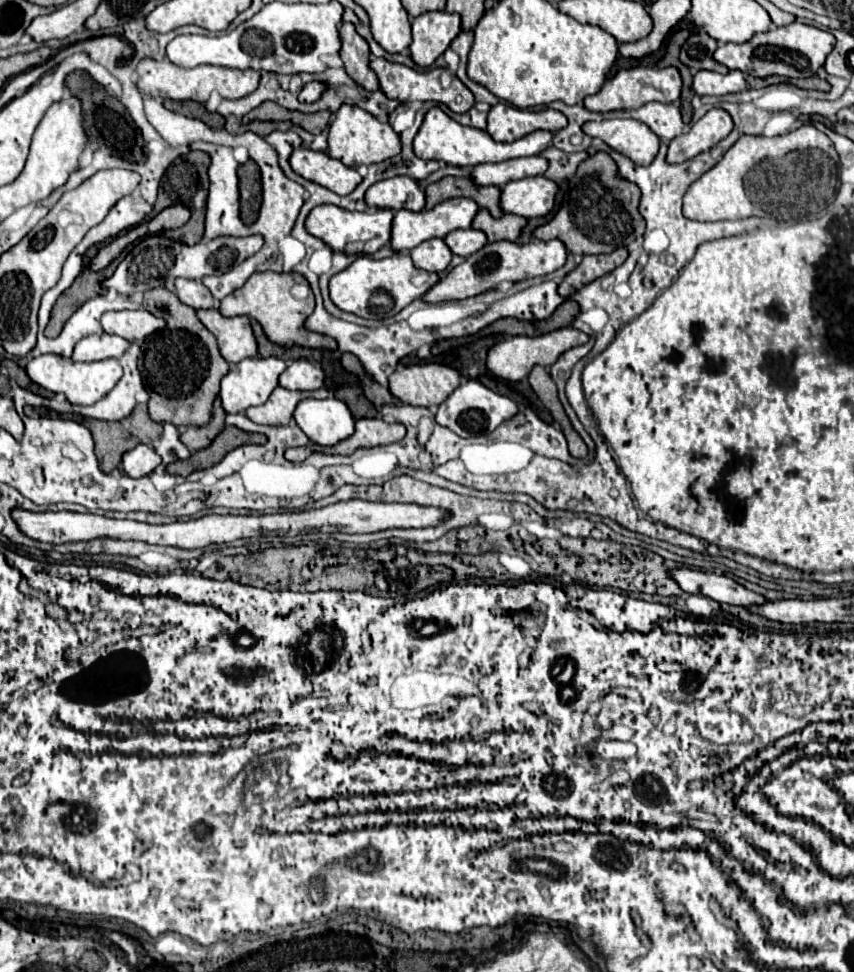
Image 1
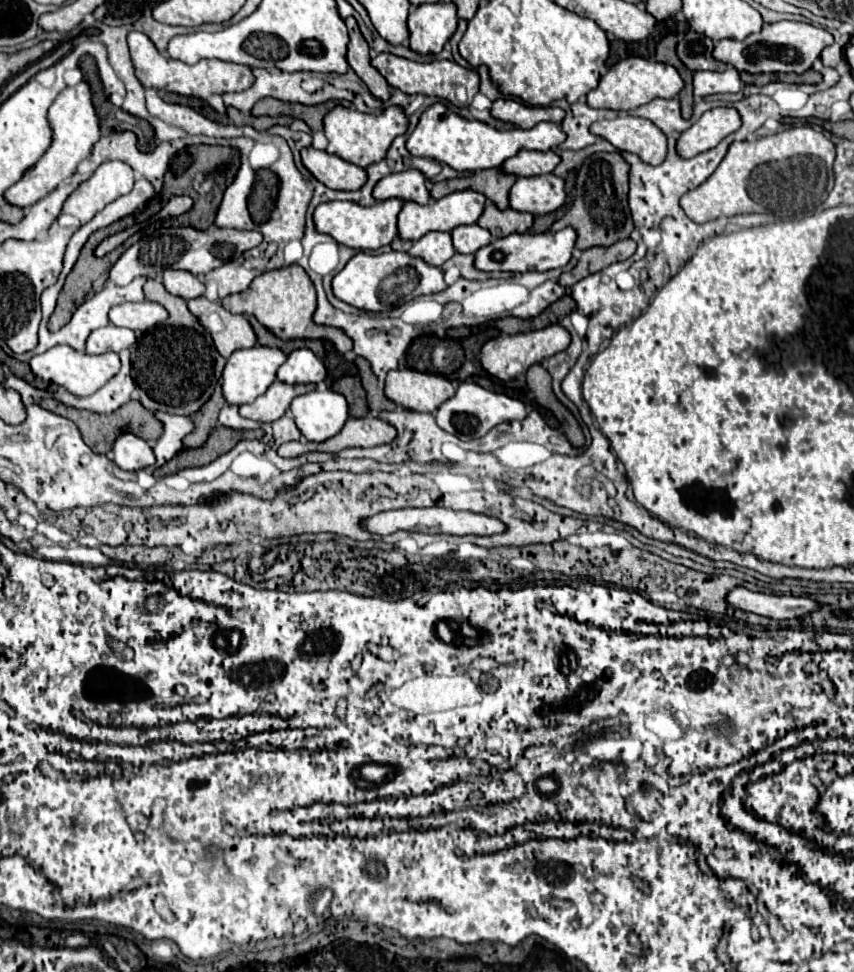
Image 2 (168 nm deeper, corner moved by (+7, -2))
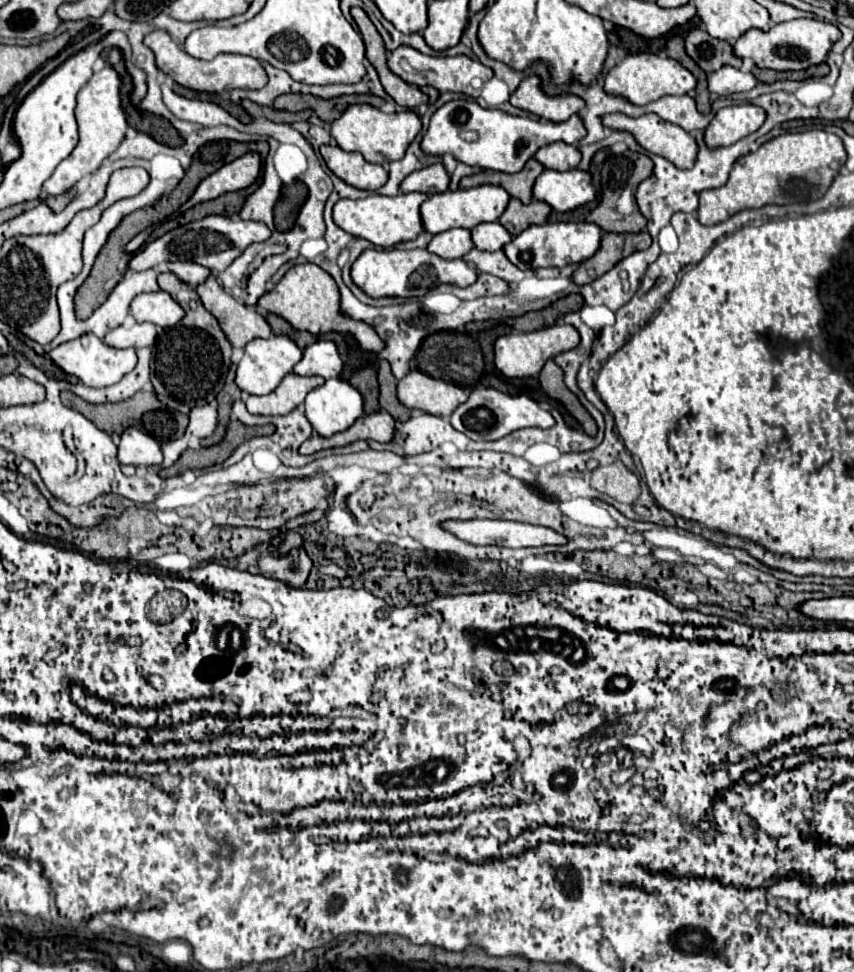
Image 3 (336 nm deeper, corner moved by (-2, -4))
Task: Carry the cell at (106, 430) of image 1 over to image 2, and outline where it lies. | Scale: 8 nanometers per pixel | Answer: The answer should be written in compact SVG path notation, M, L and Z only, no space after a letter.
M50 400L50 410L64 416L64 418L70 418L78 426L78 430L82 432L82 438L86 440L86 444L90 444L90 448L94 448L94 452L102 452L102 454L112 448L114 440L122 432L134 432L136 436L142 436L148 442L156 442L164 432L164 424L150 410L146 410L138 400L126 402L122 408L118 408L112 414L96 414L96 412L88 412L88 410L78 410L78 408L66 406L56 400Z

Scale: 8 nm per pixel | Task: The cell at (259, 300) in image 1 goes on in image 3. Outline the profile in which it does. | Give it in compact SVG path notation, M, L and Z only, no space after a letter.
M297 264L297 266L289 268L285 272L285 276L275 284L275 288L269 290L267 294L263 294L263 298L259 298L257 308L281 316L295 330L307 330L307 332L311 332L315 336L327 334L327 332L353 334L355 340L359 342L359 346L363 350L367 350L367 352L379 352L383 348L381 338L375 334L375 330L369 324L353 320L353 318L347 318L347 316L343 316L339 312L337 284L333 282L333 278L325 270L321 270L315 264Z

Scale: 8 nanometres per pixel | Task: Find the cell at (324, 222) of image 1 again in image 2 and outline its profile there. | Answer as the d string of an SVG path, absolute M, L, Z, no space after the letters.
M400 198L378 200L372 206L360 206L356 202L324 202L314 210L314 222L318 232L330 234L338 244L356 250L376 250L390 244L398 236L398 214L402 210Z

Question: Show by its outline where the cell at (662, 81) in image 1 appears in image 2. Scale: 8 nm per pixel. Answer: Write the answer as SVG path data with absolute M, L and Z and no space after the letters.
M630 56L616 62L602 78L598 88L594 88L586 98L592 108L612 108L612 110L634 110L654 98L676 98L684 82L678 70L670 64L656 62L654 58Z

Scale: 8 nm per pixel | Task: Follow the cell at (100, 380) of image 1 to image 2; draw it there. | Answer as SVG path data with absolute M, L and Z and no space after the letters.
M54 346L46 350L44 354L38 354L30 360L32 372L42 378L44 382L54 382L58 386L64 386L76 396L90 396L98 388L102 388L112 376L118 374L120 370L120 358L116 352L106 352L106 354L86 354L84 350L74 350L70 346Z

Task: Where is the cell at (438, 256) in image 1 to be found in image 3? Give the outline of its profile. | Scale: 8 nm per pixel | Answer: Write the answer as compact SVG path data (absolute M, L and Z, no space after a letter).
M451 228L441 234L435 234L427 246L427 250L431 250L433 254L437 254L441 258L447 258L447 260L463 258L471 248L473 248L471 234L465 228Z

